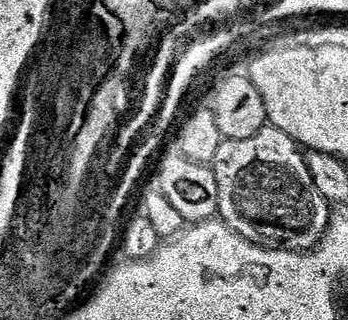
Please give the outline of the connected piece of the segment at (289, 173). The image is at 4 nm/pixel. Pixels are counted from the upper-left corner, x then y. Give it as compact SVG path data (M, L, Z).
M265 126L253 138L222 139L209 167L217 178L218 219L241 238L262 248L305 252L327 235L332 205L317 190L306 155L285 130Z

